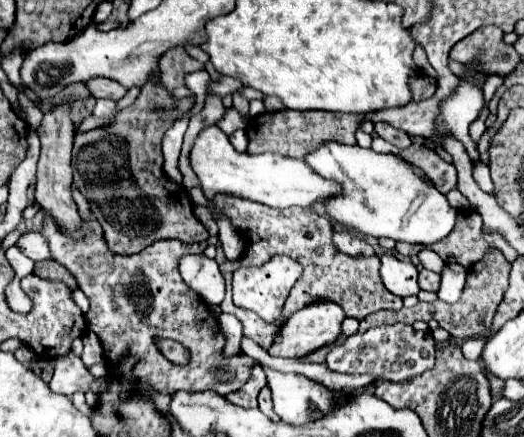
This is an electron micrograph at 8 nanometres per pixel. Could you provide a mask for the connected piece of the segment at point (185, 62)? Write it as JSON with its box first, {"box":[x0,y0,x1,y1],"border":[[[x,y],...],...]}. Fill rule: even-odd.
{"box":[161,47,203,97],"border":[[[183,47],[171,49],[165,53],[163,61],[161,61],[161,83],[165,85],[165,89],[169,93],[173,93],[175,97],[185,97],[191,95],[191,91],[185,87],[183,77],[191,71],[199,71],[203,69],[203,63],[191,59]]]}

